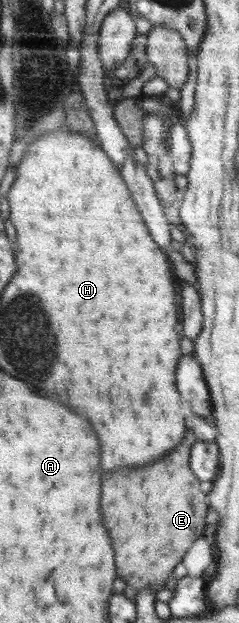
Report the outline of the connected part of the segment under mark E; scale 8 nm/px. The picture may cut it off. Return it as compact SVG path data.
M187 429L184 440L176 450L160 460L140 470L118 470L102 476L100 512L102 512L104 526L108 528L108 534L112 538L114 562L118 566L116 574L126 582L127 586L131 586L137 592L149 586L164 588L174 567L182 561L194 542L204 536L207 526L205 518L209 509L207 492L211 490L211 484L196 478L189 467L189 452L197 440L194 433Z

